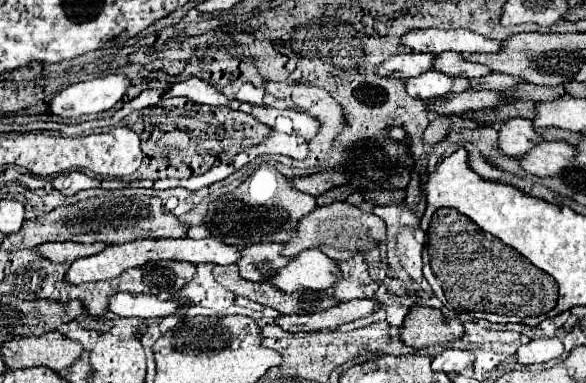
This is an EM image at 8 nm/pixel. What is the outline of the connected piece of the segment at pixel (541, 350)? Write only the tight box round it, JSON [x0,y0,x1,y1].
[517,337,563,365]

